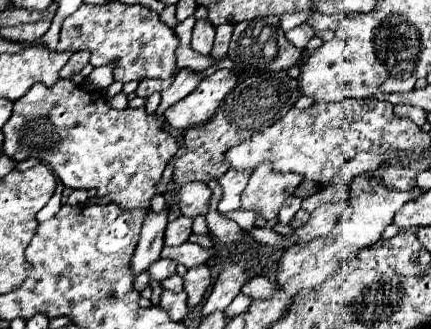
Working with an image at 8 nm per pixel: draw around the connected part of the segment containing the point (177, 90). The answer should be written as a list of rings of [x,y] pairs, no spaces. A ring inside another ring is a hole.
[[[184,68],[184,70],[180,70],[180,72],[176,74],[172,86],[162,92],[162,102],[160,102],[158,110],[156,110],[160,128],[164,128],[164,122],[166,122],[166,120],[164,120],[164,112],[166,112],[170,106],[174,106],[176,102],[180,102],[184,96],[188,96],[188,94],[200,84],[200,80],[202,80],[202,78],[200,78],[198,74],[194,74],[190,68]]]

